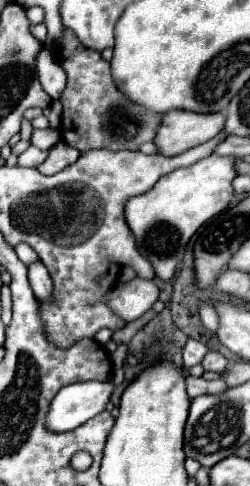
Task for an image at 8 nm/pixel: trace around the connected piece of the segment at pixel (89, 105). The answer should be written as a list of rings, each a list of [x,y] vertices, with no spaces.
[[[63,27],[63,35],[57,47],[57,61],[67,73],[67,85],[59,97],[63,105],[61,135],[67,145],[79,149],[81,153],[93,149],[135,151],[139,145],[155,139],[163,115],[155,115],[153,111],[131,103],[131,99],[127,99],[119,87],[115,87],[115,81],[111,79],[111,67],[101,57],[101,53],[83,47],[67,27]]]

